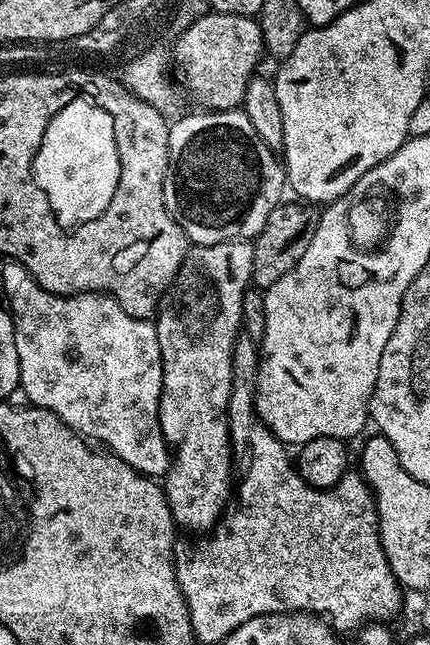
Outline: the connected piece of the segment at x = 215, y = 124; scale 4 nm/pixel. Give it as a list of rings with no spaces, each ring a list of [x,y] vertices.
[[[231,108],[229,112],[214,112],[211,110],[199,110],[193,116],[184,116],[181,120],[172,120],[168,129],[168,173],[164,179],[164,201],[166,210],[178,222],[193,245],[221,244],[227,240],[242,240],[245,242],[255,241],[256,235],[266,226],[266,218],[270,218],[270,210],[274,210],[281,203],[283,192],[286,192],[286,173],[281,157],[269,148],[254,134],[254,126],[250,126],[250,118],[240,108]]]

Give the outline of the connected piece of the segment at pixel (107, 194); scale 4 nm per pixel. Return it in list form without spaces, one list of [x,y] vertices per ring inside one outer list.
[[[71,99],[68,105],[62,106],[57,113],[49,117],[41,144],[36,150],[36,157],[32,160],[32,172],[36,185],[46,198],[48,211],[61,228],[75,230],[81,224],[89,224],[94,218],[98,218],[104,213],[106,206],[110,206],[120,177],[120,155],[110,114],[106,114],[106,110],[102,110],[99,103],[91,99]]]

